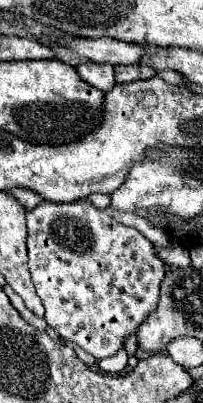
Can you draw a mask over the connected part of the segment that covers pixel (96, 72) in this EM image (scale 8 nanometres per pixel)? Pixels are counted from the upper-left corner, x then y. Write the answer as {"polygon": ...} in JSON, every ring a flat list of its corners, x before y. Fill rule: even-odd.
{"polygon":[[81,63,75,67,77,73,81,75,81,79,101,91,111,91,115,87,115,71,113,71,113,65,99,65,99,63]]}

